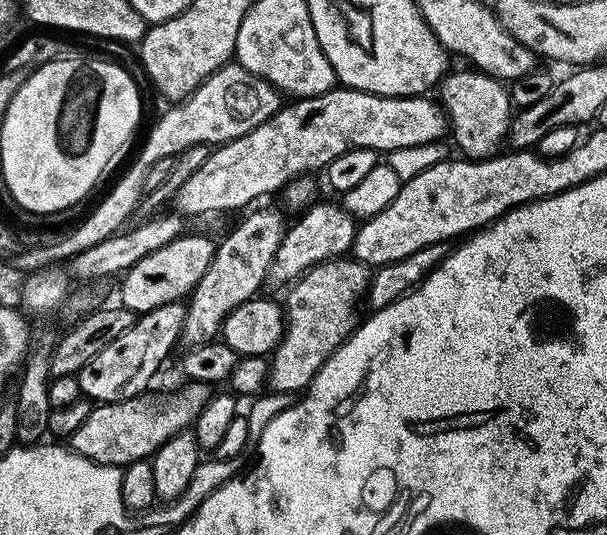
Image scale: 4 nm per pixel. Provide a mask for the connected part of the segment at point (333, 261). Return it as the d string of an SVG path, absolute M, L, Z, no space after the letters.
M341 255L320 261L287 286L288 294L282 297L284 337L270 357L267 388L271 392L296 395L307 390L329 355L356 328L356 308L365 300L369 280L369 266Z

